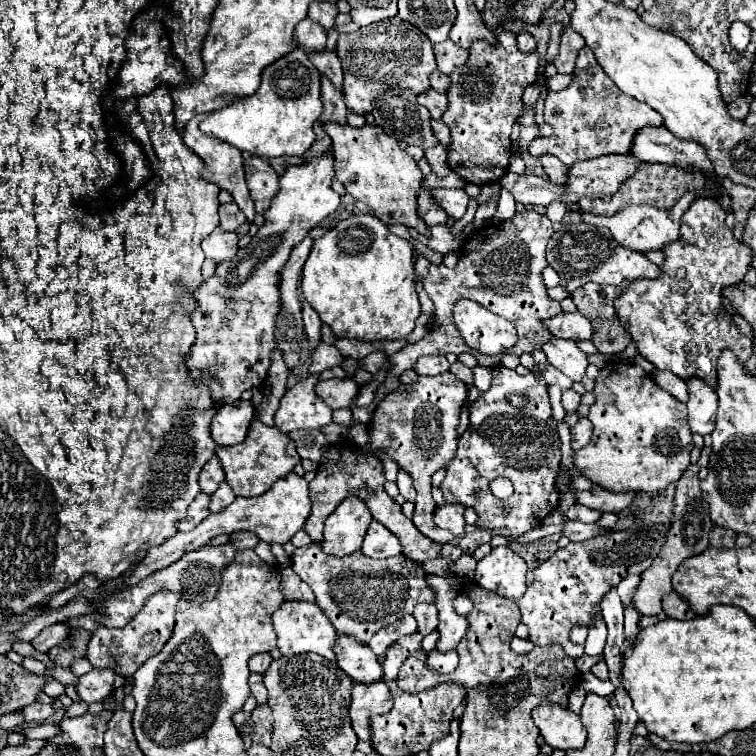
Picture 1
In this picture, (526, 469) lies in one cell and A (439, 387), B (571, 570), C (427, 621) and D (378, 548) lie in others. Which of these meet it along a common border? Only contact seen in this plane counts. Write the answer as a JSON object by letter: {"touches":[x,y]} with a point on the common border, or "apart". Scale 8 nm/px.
{"A":{"touches":[455,453]},"B":"apart","C":"apart","D":"apart"}

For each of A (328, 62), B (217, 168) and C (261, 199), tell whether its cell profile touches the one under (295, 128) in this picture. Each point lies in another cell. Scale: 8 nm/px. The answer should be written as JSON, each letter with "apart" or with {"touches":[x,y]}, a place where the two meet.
{"A":{"touches":[311,61]},"B":{"touches":[215,138]},"C":{"touches":[260,156]}}

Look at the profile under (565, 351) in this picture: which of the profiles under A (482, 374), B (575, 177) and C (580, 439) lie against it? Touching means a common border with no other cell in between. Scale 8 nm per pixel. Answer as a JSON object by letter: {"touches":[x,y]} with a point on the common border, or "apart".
{"A":"apart","B":"apart","C":"apart"}

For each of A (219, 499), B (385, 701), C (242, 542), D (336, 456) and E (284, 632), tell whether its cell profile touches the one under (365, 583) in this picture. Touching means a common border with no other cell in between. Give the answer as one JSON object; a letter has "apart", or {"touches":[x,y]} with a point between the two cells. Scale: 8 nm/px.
{"A":"apart","B":"apart","C":"apart","D":{"touches":[410,559]},"E":{"touches":[327,617]}}

